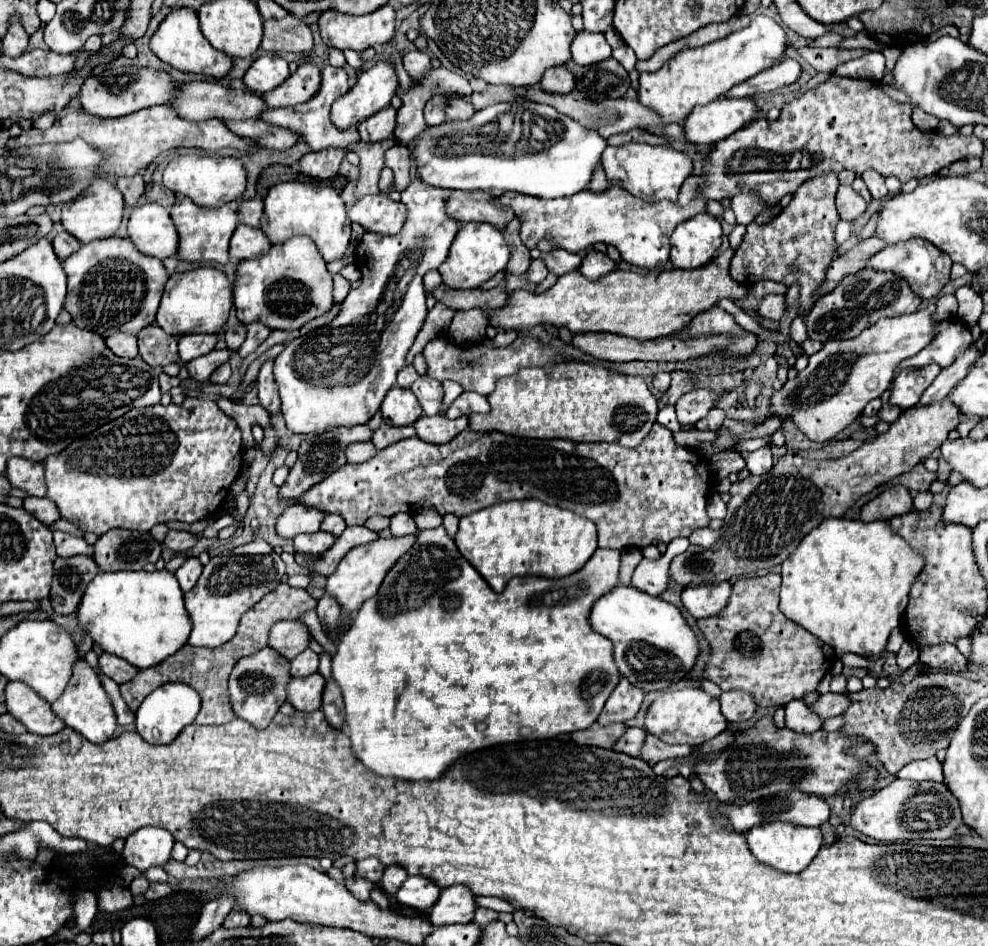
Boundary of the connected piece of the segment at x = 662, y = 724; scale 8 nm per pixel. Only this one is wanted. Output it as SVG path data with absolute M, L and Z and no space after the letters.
M679 689L679 691L665 691L647 711L645 727L649 733L657 735L665 743L679 743L697 747L721 731L727 729L727 719L723 719L723 713L719 711L719 699L711 697L709 693L701 689Z

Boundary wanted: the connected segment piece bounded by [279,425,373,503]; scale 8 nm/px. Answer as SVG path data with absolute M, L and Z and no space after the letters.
M367 425L337 427L337 429L329 429L325 433L319 433L319 435L309 435L301 443L301 447L297 449L297 453L299 453L297 463L289 469L289 477L283 483L283 487L279 489L279 499L293 503L301 495L305 495L309 491L309 487L313 487L315 483L321 483L327 475L331 475L333 471L337 471L339 467L343 467L347 463L347 459L345 459L345 447L347 445L351 445L355 441L367 441L367 439L371 439L371 435L373 433Z

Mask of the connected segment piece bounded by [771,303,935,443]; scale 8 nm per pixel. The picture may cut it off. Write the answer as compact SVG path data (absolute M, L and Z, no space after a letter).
M931 303L911 315L879 319L873 327L853 339L825 343L819 353L809 357L805 371L799 371L793 381L787 381L779 391L773 391L771 415L791 419L811 441L823 443L833 439L861 415L871 399L881 397L891 385L895 367L903 359L917 355L931 343L935 327L935 319L931 317L933 311L935 305Z

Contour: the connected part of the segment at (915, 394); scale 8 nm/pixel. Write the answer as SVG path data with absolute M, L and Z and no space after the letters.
M931 363L923 369L905 369L895 377L895 383L891 387L889 403L897 405L901 409L909 409L919 403L919 395L933 383L935 375L939 375L941 367L937 363Z

